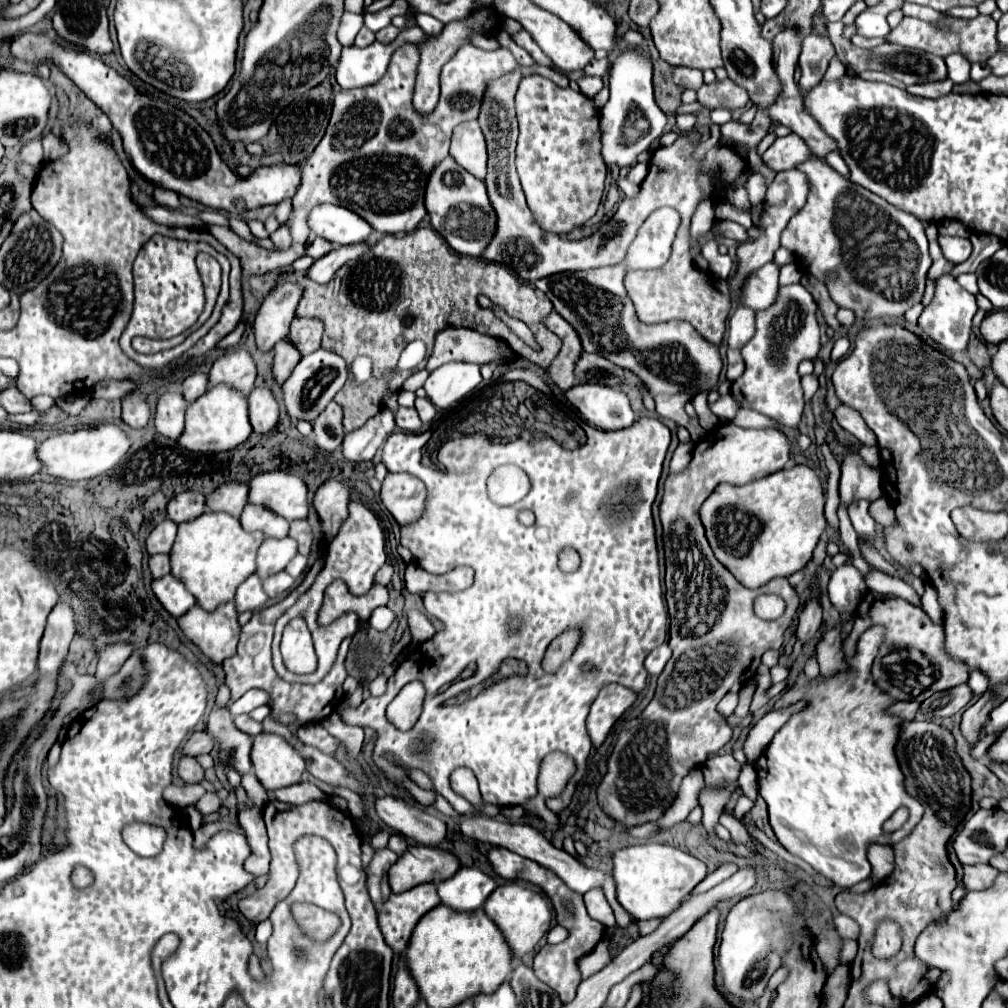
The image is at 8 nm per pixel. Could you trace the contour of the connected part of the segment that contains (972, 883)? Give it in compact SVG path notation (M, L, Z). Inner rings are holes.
M990 864L964 866L964 886L966 890L986 890L994 884L998 874L1000 872L996 868L990 868Z

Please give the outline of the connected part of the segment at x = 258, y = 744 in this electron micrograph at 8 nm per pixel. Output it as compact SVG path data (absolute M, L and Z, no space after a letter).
M262 732L254 736L252 766L260 784L266 790L276 790L300 782L304 758L286 738Z

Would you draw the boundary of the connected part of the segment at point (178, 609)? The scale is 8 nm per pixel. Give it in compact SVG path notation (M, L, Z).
M166 574L154 580L152 590L156 598L162 602L162 606L176 618L188 612L196 604L196 598L186 590L184 582L174 574Z

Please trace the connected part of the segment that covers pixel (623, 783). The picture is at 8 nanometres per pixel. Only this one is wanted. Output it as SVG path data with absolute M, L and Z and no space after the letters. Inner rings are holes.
M732 422L720 424L712 428L694 448L692 462L688 464L686 472L680 472L678 476L668 476L664 484L664 496L660 502L660 520L664 526L664 552L666 554L690 554L690 572L668 572L666 574L666 602L670 610L670 648L672 658L668 660L666 668L658 676L658 688L652 698L652 702L644 708L644 712L630 720L612 750L612 754L606 760L606 774L602 776L602 782L598 784L596 796L598 806L614 820L632 826L632 824L644 824L658 820L664 810L672 804L676 798L680 780L696 766L704 764L708 756L716 754L730 738L732 728L728 726L726 718L716 710L718 702L728 694L730 686L736 680L752 680L756 668L760 666L760 658L768 648L780 648L784 642L784 632L792 624L794 614L800 608L800 600L796 590L790 586L788 578L774 578L766 586L758 590L750 590L744 584L740 584L726 568L718 562L714 556L704 526L698 516L698 508L702 502L712 494L712 490L722 484L744 484L758 478L764 478L772 472L778 472L786 466L790 460L792 444L788 436L776 428L764 428L764 430L752 430L752 428L740 428ZM760 594L776 594L786 596L786 612L776 620L762 620L754 614L754 600Z

